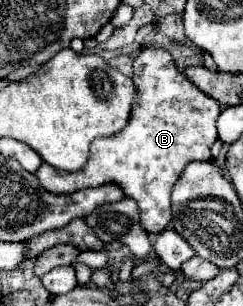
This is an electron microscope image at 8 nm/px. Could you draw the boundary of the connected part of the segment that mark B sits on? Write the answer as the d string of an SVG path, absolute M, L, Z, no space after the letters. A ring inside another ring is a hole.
M145 48L139 52L139 56L133 62L133 84L135 84L135 102L131 108L129 122L123 130L111 136L101 136L91 142L89 162L83 170L77 172L61 172L53 166L43 164L37 170L37 178L41 186L45 186L49 192L59 194L71 194L75 190L83 190L89 186L103 186L103 184L117 184L127 198L133 198L139 206L141 216L141 228L149 234L159 234L167 224L171 222L171 190L177 182L177 178L183 174L185 166L189 162L211 162L211 146L217 140L217 128L215 120L221 114L219 102L205 92L201 92L193 82L177 70L173 64L173 58L163 48Z

